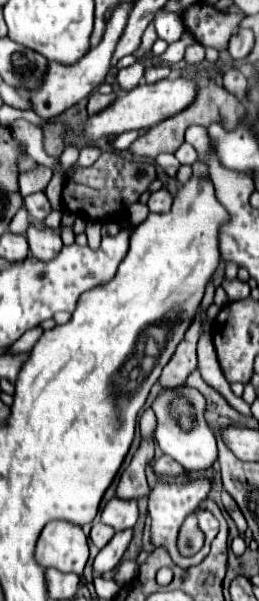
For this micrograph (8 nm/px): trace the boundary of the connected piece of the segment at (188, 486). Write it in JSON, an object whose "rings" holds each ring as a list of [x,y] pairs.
{"rings":[[[157,477],[157,483],[149,495],[149,517],[151,517],[151,527],[153,527],[153,543],[159,547],[167,547],[171,559],[183,569],[191,567],[191,565],[197,565],[201,561],[199,553],[193,555],[193,557],[183,557],[179,551],[177,551],[177,537],[179,537],[179,529],[183,525],[183,521],[195,513],[197,519],[199,519],[199,527],[201,531],[205,533],[205,545],[209,547],[213,537],[217,535],[217,529],[219,529],[219,523],[217,519],[201,509],[201,503],[207,499],[207,495],[211,493],[213,489],[213,481],[209,477],[195,477],[195,479],[185,479],[185,481],[165,481],[161,477]]]}

